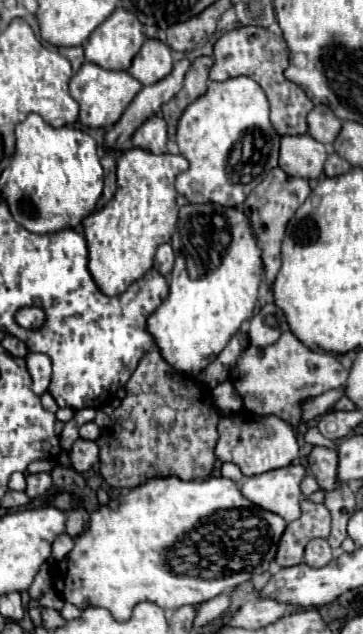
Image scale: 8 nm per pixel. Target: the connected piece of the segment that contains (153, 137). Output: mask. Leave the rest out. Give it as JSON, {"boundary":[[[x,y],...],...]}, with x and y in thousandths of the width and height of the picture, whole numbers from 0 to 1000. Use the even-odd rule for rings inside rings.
{"boundary":[[[410,185],[394,197],[388,197],[388,210],[383,203],[372,207],[372,213],[361,216],[366,229],[410,241],[427,241],[427,244],[449,244],[460,241],[460,194],[449,185]]]}

